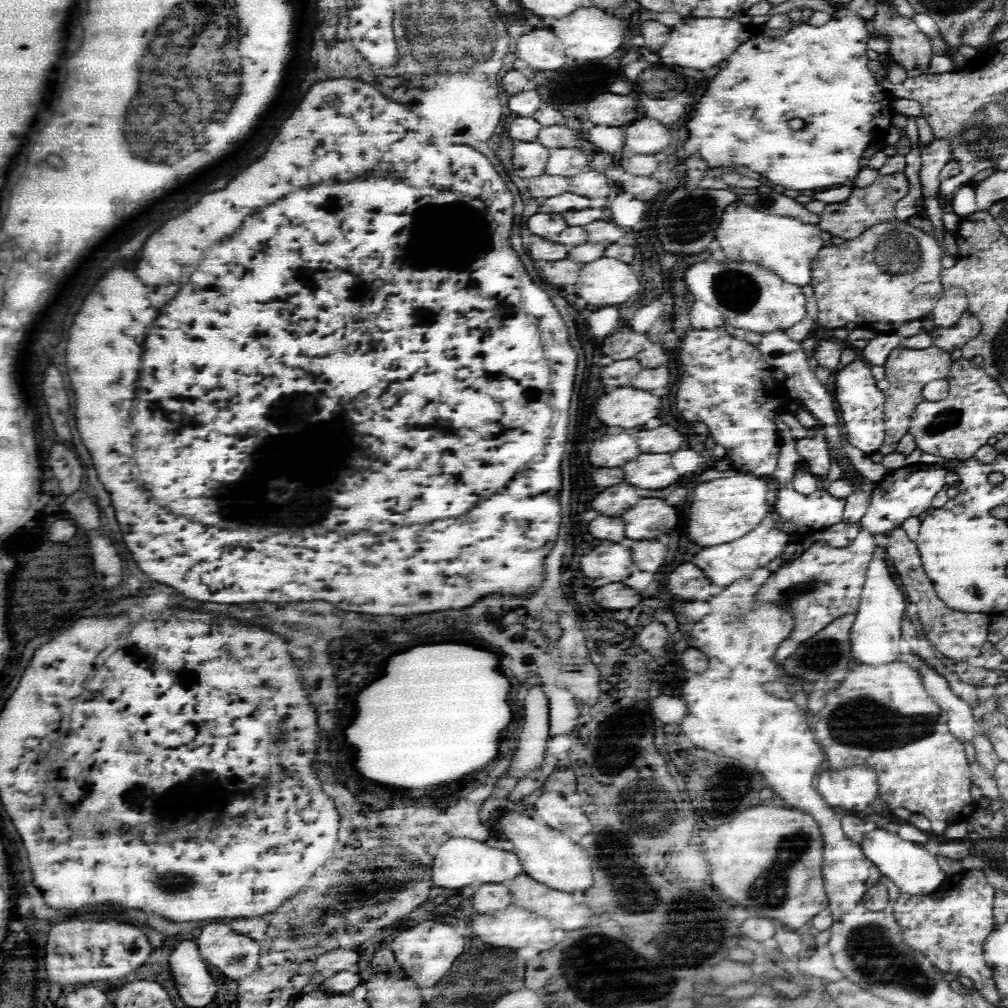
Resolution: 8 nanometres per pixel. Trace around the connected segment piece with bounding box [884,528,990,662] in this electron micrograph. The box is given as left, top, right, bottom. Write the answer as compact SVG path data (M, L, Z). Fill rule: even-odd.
M896 528L892 534L888 534L888 546L884 548L884 554L888 554L888 558L892 560L894 572L902 584L900 588L908 602L906 618L916 628L916 632L920 632L922 636L928 636L928 642L934 646L936 654L942 654L944 658L954 660L954 662L966 662L968 658L980 656L980 648L988 642L990 614L966 614L966 622L962 622L962 618L958 618L958 614L954 610L946 608L942 604L942 600L938 600L938 596L932 588L934 584L930 584L932 580L924 572L922 556L920 556L916 544L906 538L906 532L902 528ZM912 606L916 606L916 610L918 610L918 614L914 614L914 616L910 616L910 612L908 612Z

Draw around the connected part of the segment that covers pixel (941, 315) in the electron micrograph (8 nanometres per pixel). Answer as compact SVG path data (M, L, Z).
M960 288L944 290L934 308L934 326L940 330L948 330L962 320L962 312L966 312L966 294Z

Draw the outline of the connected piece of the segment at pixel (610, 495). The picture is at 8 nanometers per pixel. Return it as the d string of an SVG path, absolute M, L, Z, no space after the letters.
M620 482L620 484L614 484L612 488L606 488L604 492L600 492L592 500L592 508L606 516L620 516L626 510L634 508L638 504L638 500L640 500L638 490L626 482Z

